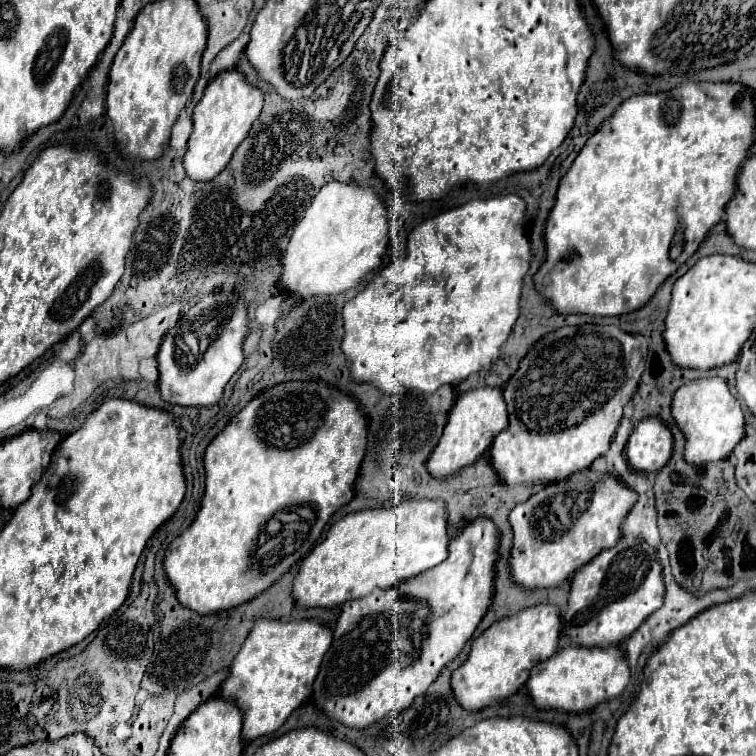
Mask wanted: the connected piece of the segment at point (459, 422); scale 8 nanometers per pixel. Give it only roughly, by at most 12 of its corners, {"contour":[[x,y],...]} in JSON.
{"contour":[[500,388],[462,394],[426,462],[434,478],[472,464],[508,426]]}

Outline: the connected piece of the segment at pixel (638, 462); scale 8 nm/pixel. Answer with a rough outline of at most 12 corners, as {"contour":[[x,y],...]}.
{"contour":[[658,418],[642,420],[626,442],[628,464],[656,474],[672,454]]}

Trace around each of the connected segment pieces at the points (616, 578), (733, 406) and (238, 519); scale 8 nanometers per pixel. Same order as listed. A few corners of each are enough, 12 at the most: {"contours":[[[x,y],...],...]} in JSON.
{"contours":[[[624,536],[570,582],[562,632],[616,646],[660,608],[654,546]],[[722,378],[672,396],[692,466],[728,458],[742,406]],[[264,390],[204,452],[178,602],[270,588],[352,500],[356,400]]]}

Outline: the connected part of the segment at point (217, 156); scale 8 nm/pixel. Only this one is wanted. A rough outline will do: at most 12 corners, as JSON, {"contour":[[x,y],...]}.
{"contour":[[218,74],[194,108],[184,168],[210,182],[260,116],[262,90]]}

